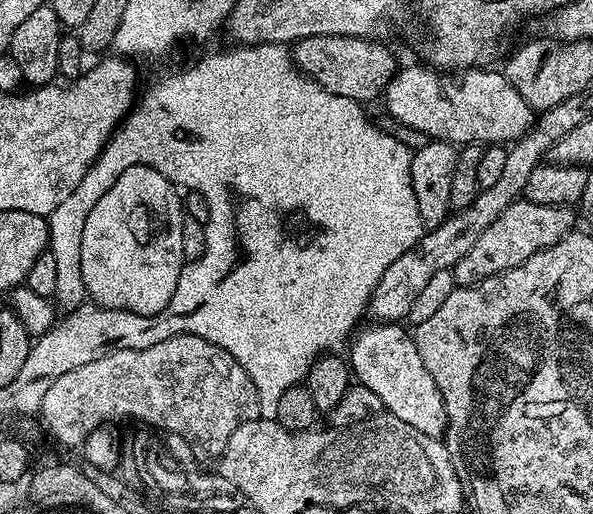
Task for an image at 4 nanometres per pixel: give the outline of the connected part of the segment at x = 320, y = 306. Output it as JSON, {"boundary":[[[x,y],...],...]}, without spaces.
{"boundary":[[[255,43],[252,45],[233,45],[230,51],[213,51],[202,57],[198,63],[177,71],[174,75],[165,75],[154,87],[144,88],[139,102],[125,117],[125,122],[113,132],[109,144],[101,150],[101,156],[89,166],[89,171],[79,181],[79,185],[49,216],[49,246],[51,257],[55,257],[55,266],[59,285],[55,285],[55,303],[62,312],[74,311],[86,302],[83,285],[83,229],[87,225],[87,216],[91,209],[123,173],[132,167],[150,167],[163,177],[167,177],[178,188],[198,191],[209,206],[209,220],[205,224],[205,252],[197,259],[186,262],[179,277],[179,285],[175,285],[175,293],[171,293],[171,301],[167,309],[158,315],[144,315],[141,318],[141,344],[139,349],[151,349],[151,345],[159,345],[159,341],[167,341],[167,337],[176,335],[194,335],[203,337],[219,349],[227,349],[243,369],[247,369],[247,377],[257,390],[260,418],[276,419],[279,413],[279,399],[292,387],[298,386],[308,375],[311,365],[320,355],[337,353],[350,342],[355,328],[362,322],[361,314],[366,314],[369,298],[379,285],[379,277],[393,264],[403,257],[421,239],[423,228],[419,217],[419,205],[415,205],[415,189],[411,189],[411,161],[413,151],[405,143],[400,143],[393,135],[380,131],[365,116],[366,108],[351,97],[339,97],[327,89],[320,87],[313,79],[308,79],[293,61],[290,48],[284,43]]]}

